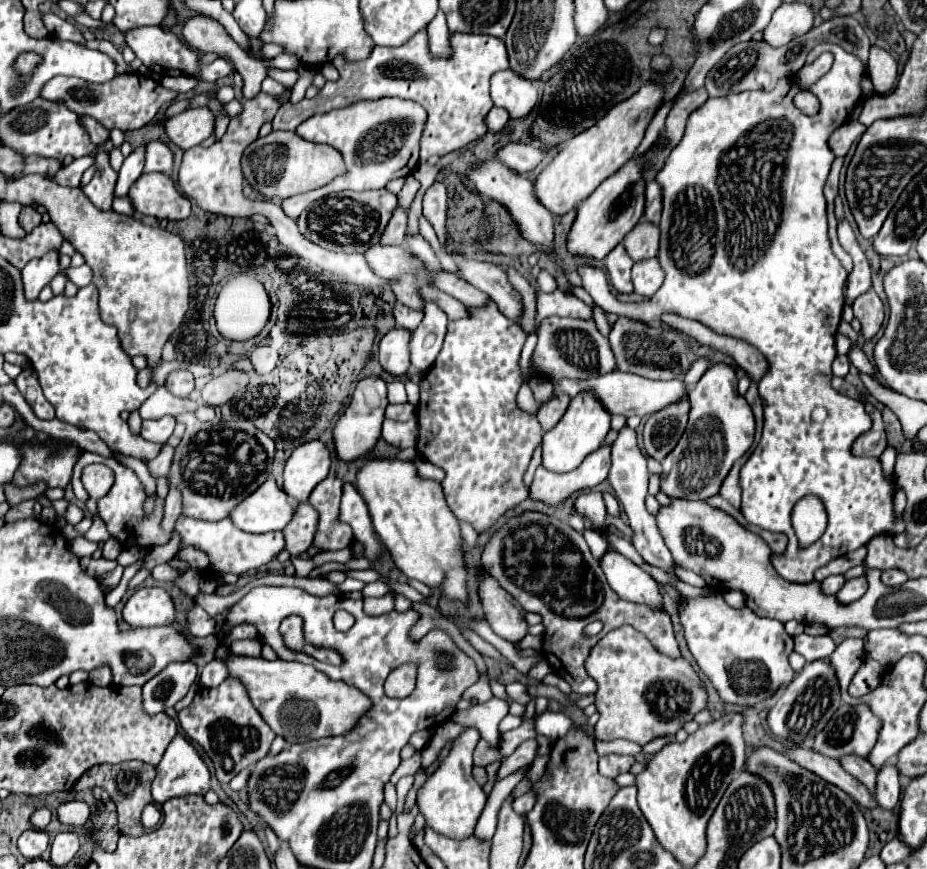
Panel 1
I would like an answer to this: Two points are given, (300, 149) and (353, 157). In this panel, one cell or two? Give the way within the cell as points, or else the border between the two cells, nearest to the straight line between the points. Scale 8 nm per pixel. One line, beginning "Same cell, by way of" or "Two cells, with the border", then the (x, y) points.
Two cells, with the border (331, 182), (337, 176), (345, 174), (345, 163), (344, 158), (341, 158), (341, 153), (332, 146), (312, 143), (295, 132)

